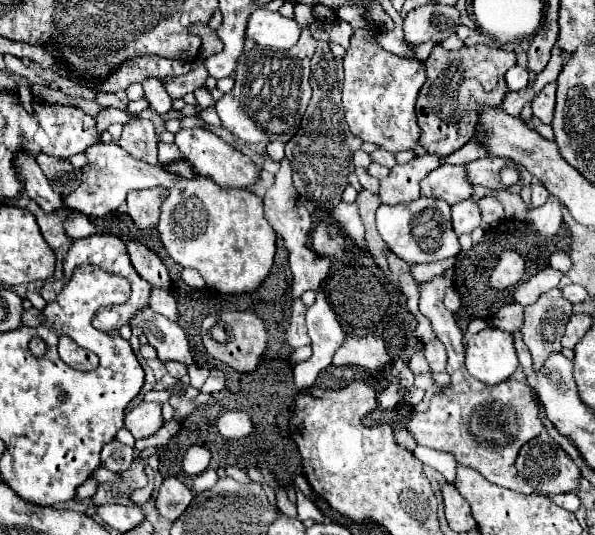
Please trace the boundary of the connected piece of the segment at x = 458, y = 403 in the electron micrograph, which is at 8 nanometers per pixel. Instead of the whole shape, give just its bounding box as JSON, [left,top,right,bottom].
[407,275,543,495]

